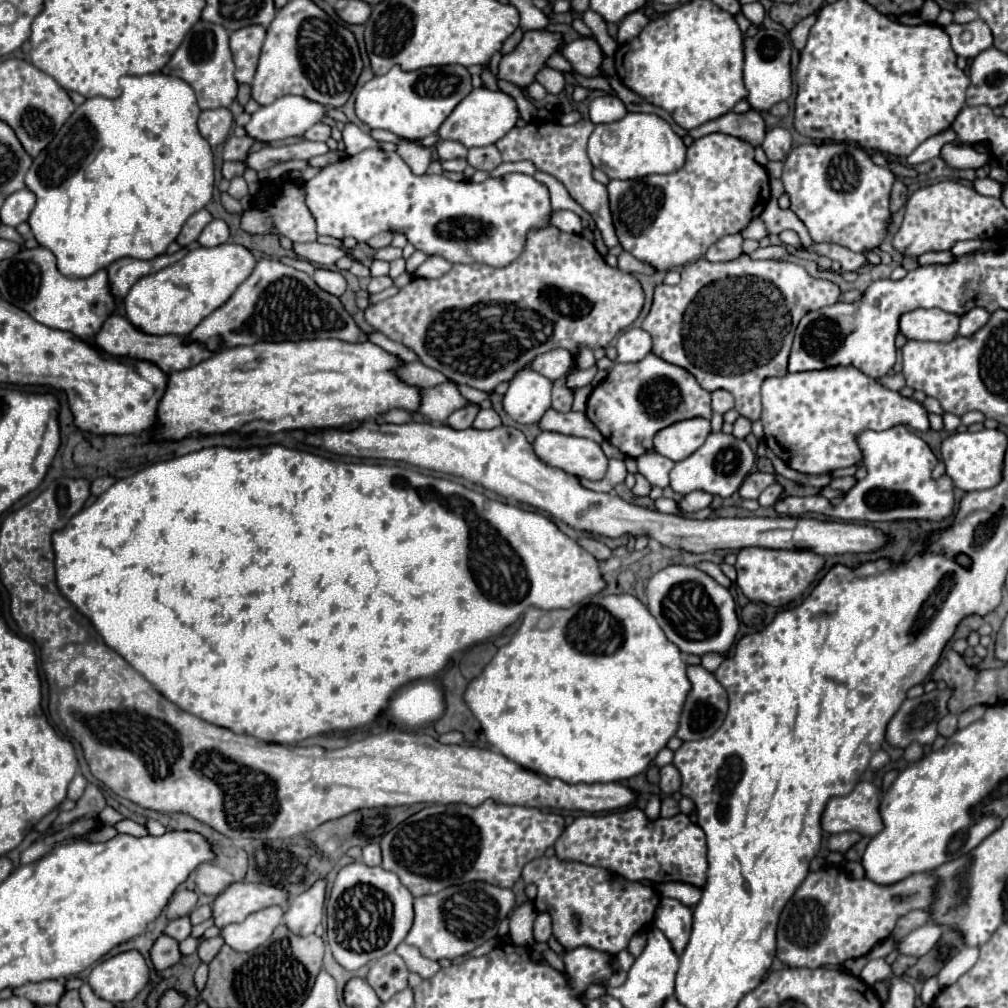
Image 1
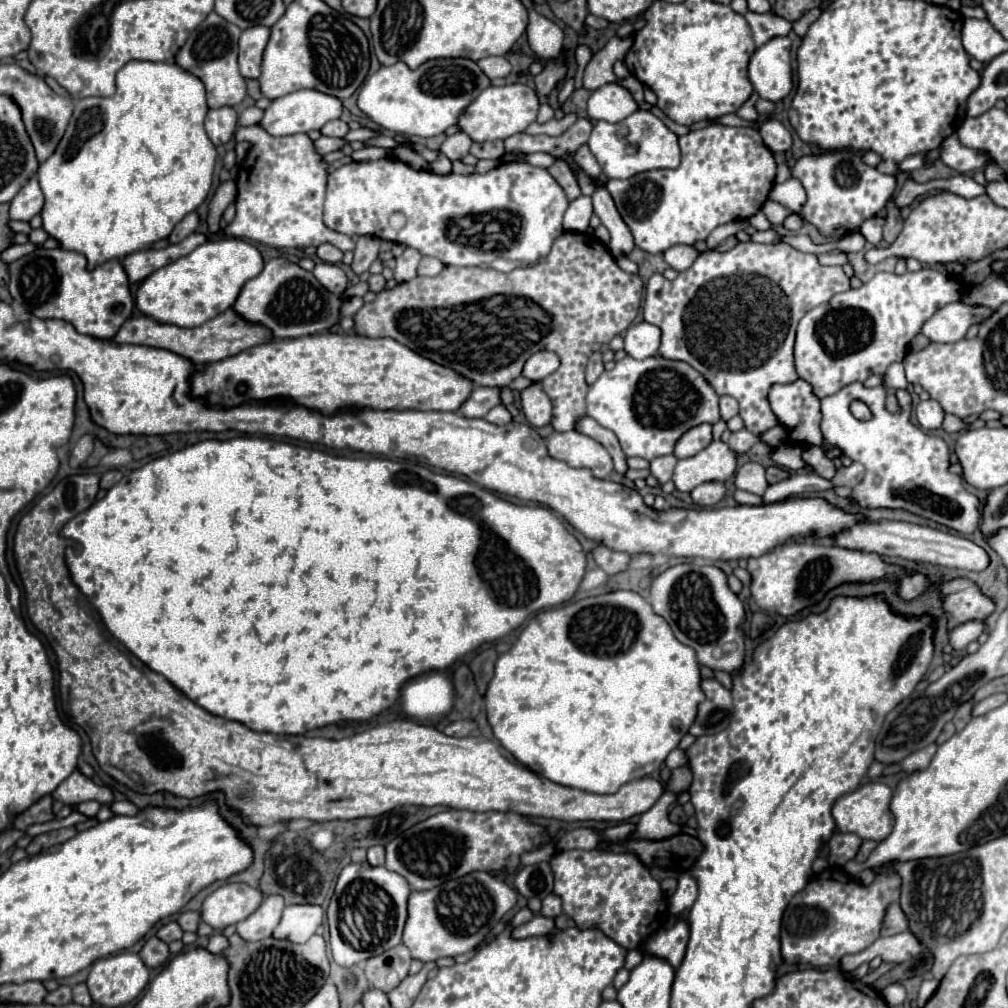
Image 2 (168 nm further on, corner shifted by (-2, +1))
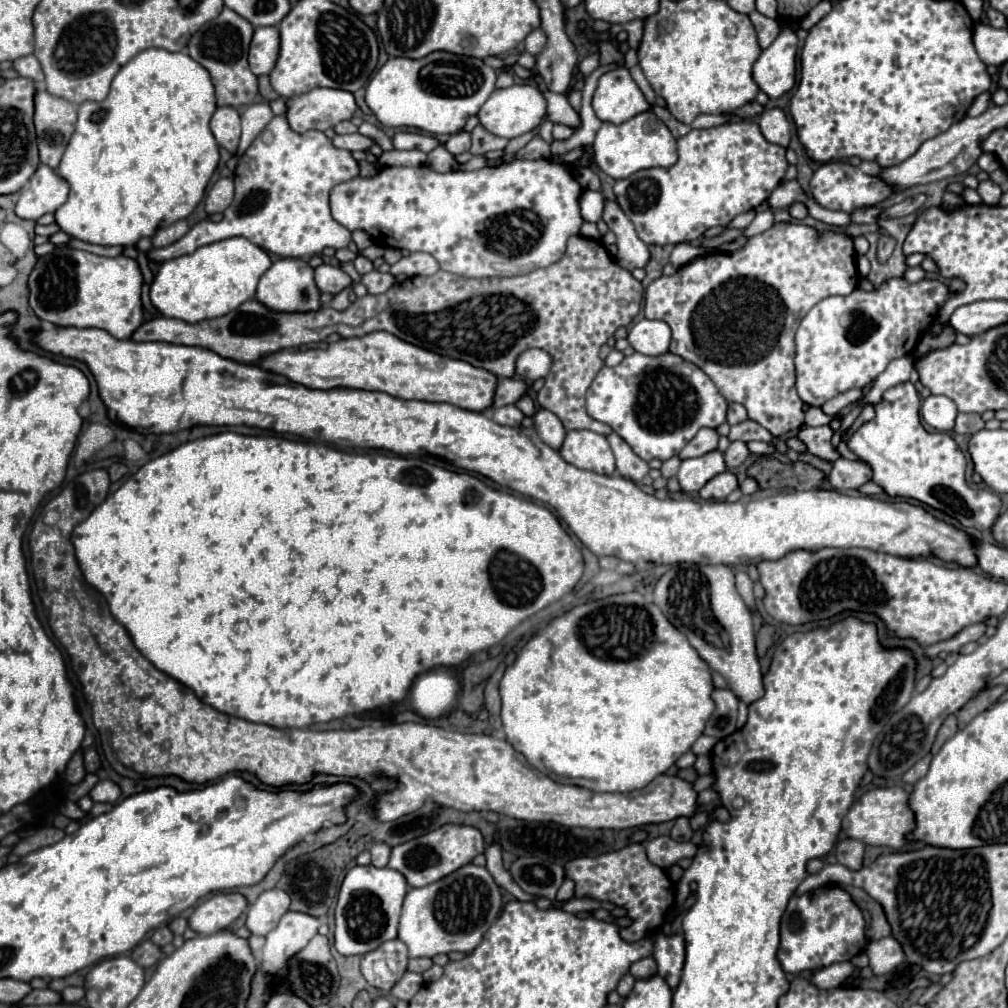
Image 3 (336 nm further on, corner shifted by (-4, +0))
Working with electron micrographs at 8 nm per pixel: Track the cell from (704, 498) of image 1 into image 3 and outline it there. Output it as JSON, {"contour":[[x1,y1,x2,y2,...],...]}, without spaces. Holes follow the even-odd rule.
{"contour":[[723,472,717,474,715,478,711,478,701,490,699,496,703,500,725,500,733,490,737,488,737,478,731,472]]}

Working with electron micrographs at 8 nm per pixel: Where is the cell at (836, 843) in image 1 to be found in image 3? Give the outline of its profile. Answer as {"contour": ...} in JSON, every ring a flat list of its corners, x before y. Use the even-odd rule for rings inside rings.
{"contour":[[845,838,845,840,837,842,835,856,837,856,839,864,847,866,849,870,859,870,859,866,863,864,863,850,865,850,863,842,853,840,853,838]]}

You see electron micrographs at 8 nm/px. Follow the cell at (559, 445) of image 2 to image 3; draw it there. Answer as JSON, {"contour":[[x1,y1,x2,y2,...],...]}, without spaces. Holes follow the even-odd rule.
{"contour":[[591,430,567,432,559,454,565,462,597,474,615,474,615,458,605,436]]}

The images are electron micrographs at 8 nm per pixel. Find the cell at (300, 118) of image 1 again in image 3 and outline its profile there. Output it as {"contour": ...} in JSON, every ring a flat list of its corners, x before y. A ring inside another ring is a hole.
{"contour":[[313,88,305,94,287,98,285,118,293,132,327,130,335,124,349,120,357,110,351,92,333,88]]}

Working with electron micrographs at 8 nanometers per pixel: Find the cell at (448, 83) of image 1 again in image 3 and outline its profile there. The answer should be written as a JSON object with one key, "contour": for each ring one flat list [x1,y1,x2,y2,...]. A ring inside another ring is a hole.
{"contour":[[435,52,421,60,389,58,369,80,367,92,365,92,365,102,383,126,419,128,429,134,455,134,455,132,463,130,469,116,475,116,479,112,483,102,495,90,495,80,497,80,497,72,491,66,487,66,483,60,471,58,471,56]]}

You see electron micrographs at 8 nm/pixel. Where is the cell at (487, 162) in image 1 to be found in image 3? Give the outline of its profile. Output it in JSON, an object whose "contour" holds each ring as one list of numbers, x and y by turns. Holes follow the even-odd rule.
{"contour":[[475,126,475,130,471,132,471,140,473,140,471,154,475,154,475,156,485,154,489,150,503,150,507,146,505,138,489,134,487,130,483,130,483,126]]}

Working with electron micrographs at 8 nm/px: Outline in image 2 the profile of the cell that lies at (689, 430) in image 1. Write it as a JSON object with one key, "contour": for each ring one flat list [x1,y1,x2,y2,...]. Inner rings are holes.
{"contour":[[703,423,703,425,697,425,693,429,689,429,675,445,675,457,677,459,687,459,687,457,693,457,697,455,701,449,705,449,709,443,711,443,711,425]]}

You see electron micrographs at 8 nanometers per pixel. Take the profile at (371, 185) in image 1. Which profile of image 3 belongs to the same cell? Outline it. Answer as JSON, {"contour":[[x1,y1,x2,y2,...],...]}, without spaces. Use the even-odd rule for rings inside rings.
{"contour":[[511,160,499,166,481,168,475,172,451,170,439,174,429,166,387,166,375,176,355,176,339,182,331,194,331,216,349,232,365,230,379,246,405,248,409,252,427,252,437,258,443,270,467,278,515,276,545,268,565,254,565,244,571,234,579,234,583,220,579,218,579,194,583,188,565,164,541,160]]}

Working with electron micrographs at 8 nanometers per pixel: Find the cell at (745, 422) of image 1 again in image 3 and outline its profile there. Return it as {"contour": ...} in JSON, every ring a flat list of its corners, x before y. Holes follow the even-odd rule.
{"contour":[[731,442,731,446,727,448,725,452,725,462,727,462,727,468,737,468,745,462,745,458,749,456,749,448,745,442]]}

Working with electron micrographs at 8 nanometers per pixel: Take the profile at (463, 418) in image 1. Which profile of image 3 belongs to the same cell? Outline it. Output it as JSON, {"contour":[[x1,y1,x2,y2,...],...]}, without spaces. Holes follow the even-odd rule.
{"contour":[[501,378,497,382,497,390,495,390,495,396,493,396,491,410,507,406,507,404,515,404,525,394,525,390,527,390,525,382,517,380,517,378]]}

